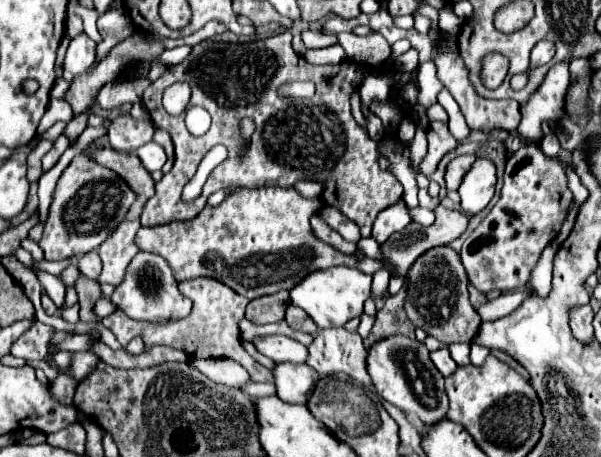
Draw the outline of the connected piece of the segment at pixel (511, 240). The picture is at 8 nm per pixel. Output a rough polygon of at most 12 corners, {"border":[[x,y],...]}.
{"border":[[536,146],[462,244],[482,294],[526,286],[572,192]]}

